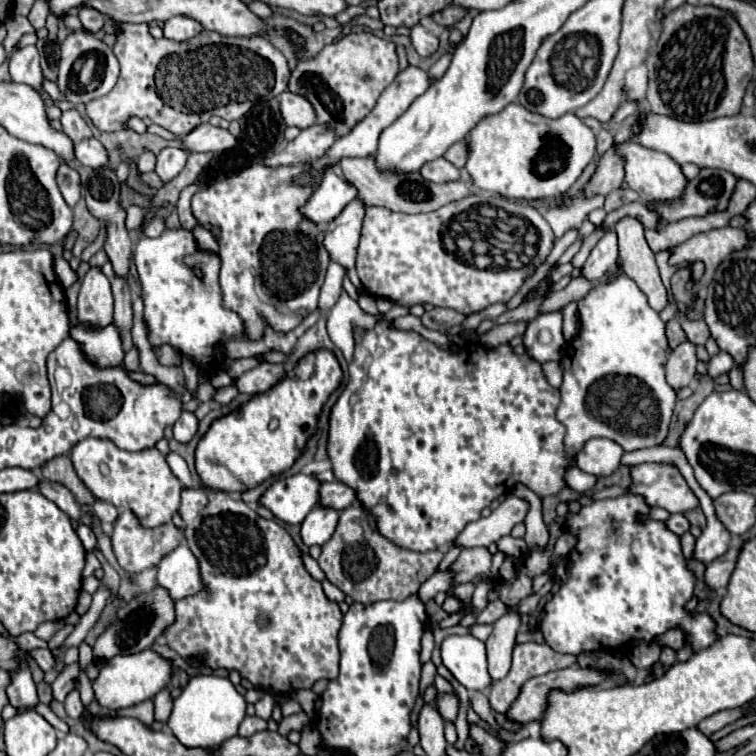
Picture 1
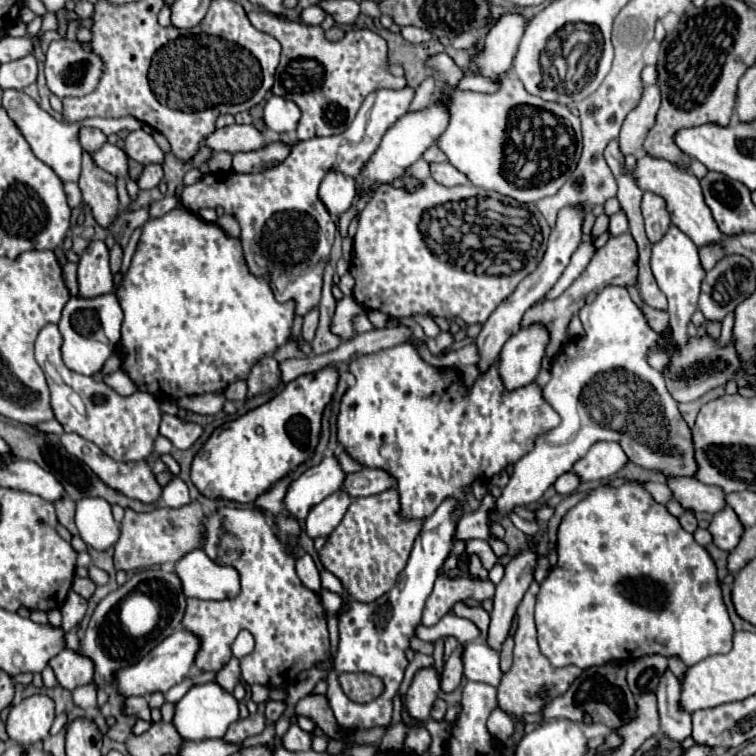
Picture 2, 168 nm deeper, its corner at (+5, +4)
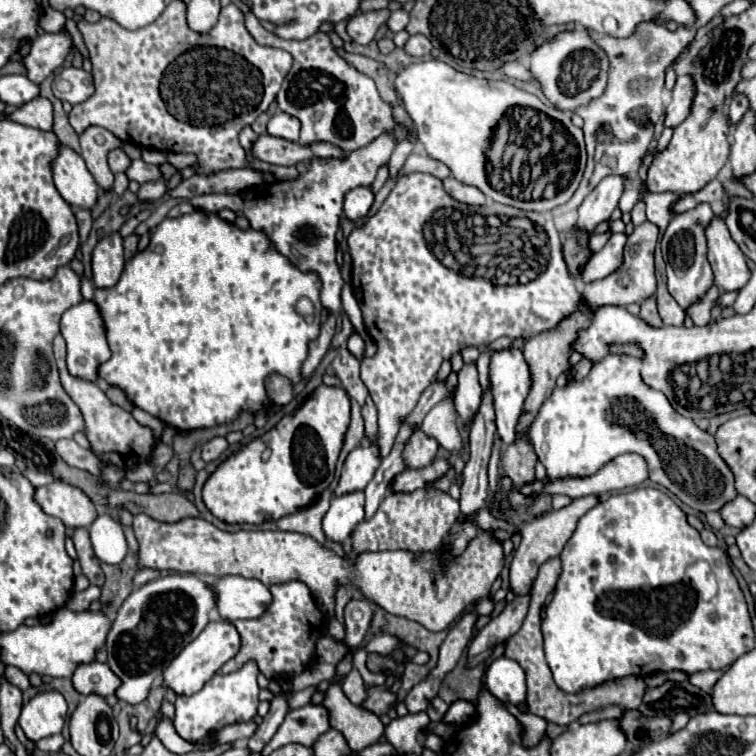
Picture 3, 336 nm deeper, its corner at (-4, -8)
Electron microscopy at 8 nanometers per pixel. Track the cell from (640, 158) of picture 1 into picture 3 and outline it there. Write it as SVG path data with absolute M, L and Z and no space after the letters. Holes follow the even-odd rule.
M715 216L707 226L705 236L709 242L709 264L713 268L715 284L725 292L741 290L749 282L751 270L747 268L741 248L731 240L725 222Z

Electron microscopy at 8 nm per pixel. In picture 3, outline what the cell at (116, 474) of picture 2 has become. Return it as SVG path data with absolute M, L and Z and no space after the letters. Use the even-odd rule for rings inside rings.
M57 440L55 452L63 458L65 464L69 464L73 468L81 468L91 474L95 474L95 472L99 472L99 468L103 468L103 462L97 456L93 456L89 450L81 448L75 440Z

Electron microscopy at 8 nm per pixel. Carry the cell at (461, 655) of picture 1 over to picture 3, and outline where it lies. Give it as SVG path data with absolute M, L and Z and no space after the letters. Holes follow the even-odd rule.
M497 658L485 672L487 690L501 702L521 704L527 696L525 670L511 658Z

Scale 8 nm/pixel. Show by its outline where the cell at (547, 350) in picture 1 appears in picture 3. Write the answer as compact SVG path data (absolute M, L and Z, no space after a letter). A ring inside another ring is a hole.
M517 348L493 350L491 362L489 362L489 386L493 394L495 416L497 416L497 432L505 444L511 444L511 440L515 440L515 424L519 420L519 412L523 410L523 400L527 398L527 392L531 386L529 368L521 350Z

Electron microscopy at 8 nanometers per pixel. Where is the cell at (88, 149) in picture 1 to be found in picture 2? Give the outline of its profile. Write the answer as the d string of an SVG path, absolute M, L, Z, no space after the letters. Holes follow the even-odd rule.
M104 144L102 148L98 148L96 152L90 152L92 160L96 162L96 166L104 168L106 172L114 174L114 176L128 176L128 164L126 164L126 154L114 146L114 144Z

